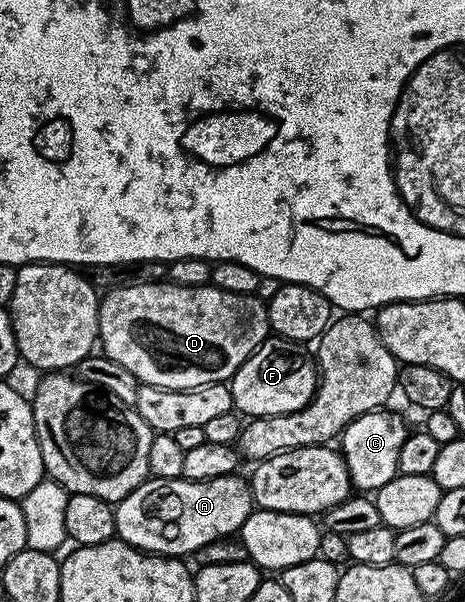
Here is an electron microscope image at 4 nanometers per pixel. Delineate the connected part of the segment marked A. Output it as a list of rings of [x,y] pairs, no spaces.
[[[232,473],[221,478],[207,479],[205,482],[192,482],[184,477],[150,477],[143,484],[139,484],[139,488],[132,490],[122,502],[116,503],[116,537],[137,550],[144,550],[147,554],[181,558],[193,555],[199,548],[215,540],[236,535],[247,520],[247,516],[255,509],[248,481],[244,477],[242,479],[237,477],[236,473]]]

